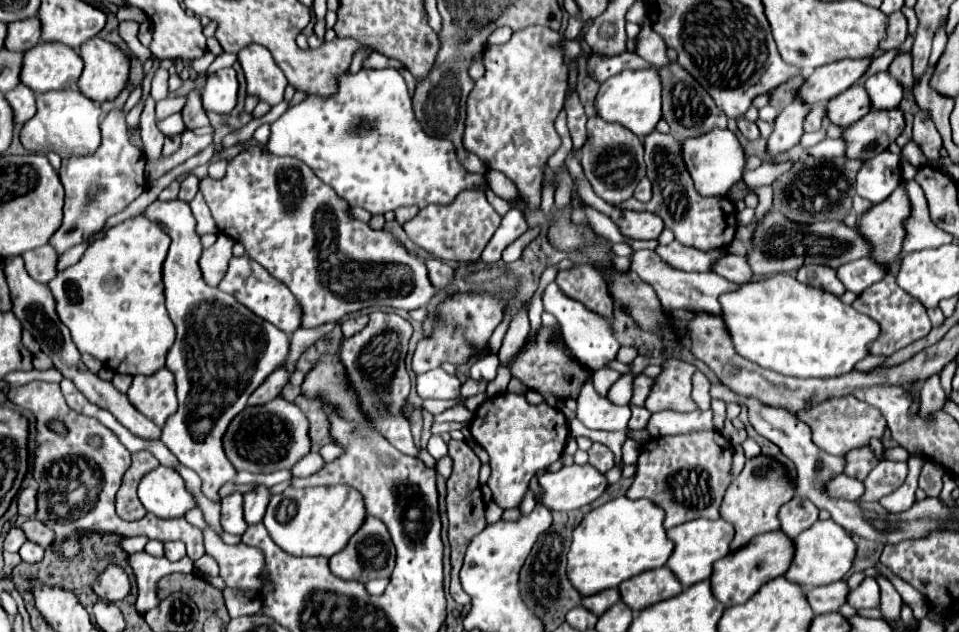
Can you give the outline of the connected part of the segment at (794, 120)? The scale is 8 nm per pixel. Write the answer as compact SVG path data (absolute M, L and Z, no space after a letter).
M794 101L792 105L788 105L776 117L774 133L768 139L768 151L776 155L780 151L786 151L786 149L794 147L804 133L802 123L804 123L808 113L810 113L810 105L804 103L804 101Z

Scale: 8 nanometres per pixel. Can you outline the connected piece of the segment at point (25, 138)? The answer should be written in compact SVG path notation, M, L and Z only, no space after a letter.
M76 89L48 91L38 99L38 113L24 123L20 141L26 149L36 153L54 151L60 157L92 155L100 147L100 105Z

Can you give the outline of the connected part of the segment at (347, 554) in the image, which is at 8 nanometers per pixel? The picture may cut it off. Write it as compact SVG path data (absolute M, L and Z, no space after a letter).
M368 515L362 527L356 531L356 535L350 537L348 545L340 553L330 557L330 571L340 579L354 579L360 583L368 583L370 579L390 577L394 563L396 563L396 549L390 539L388 527L384 525L382 519Z

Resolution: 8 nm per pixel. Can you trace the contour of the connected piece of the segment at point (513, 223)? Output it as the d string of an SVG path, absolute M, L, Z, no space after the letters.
M512 205L512 209L502 217L502 223L500 223L498 231L492 235L488 247L482 251L482 261L486 261L486 263L500 261L502 251L512 241L516 241L526 229L528 229L528 225L526 225L524 211L520 207L516 207L516 205Z

